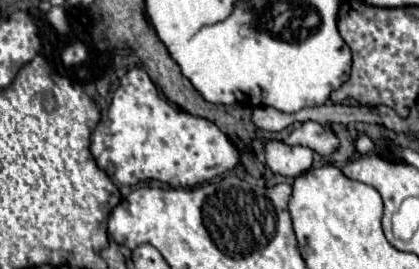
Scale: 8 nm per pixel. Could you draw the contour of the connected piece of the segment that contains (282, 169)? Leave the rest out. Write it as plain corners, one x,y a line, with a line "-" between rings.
268,140
264,142
264,156
266,166
274,174
296,178
312,166
314,152
306,146
288,146
280,140

